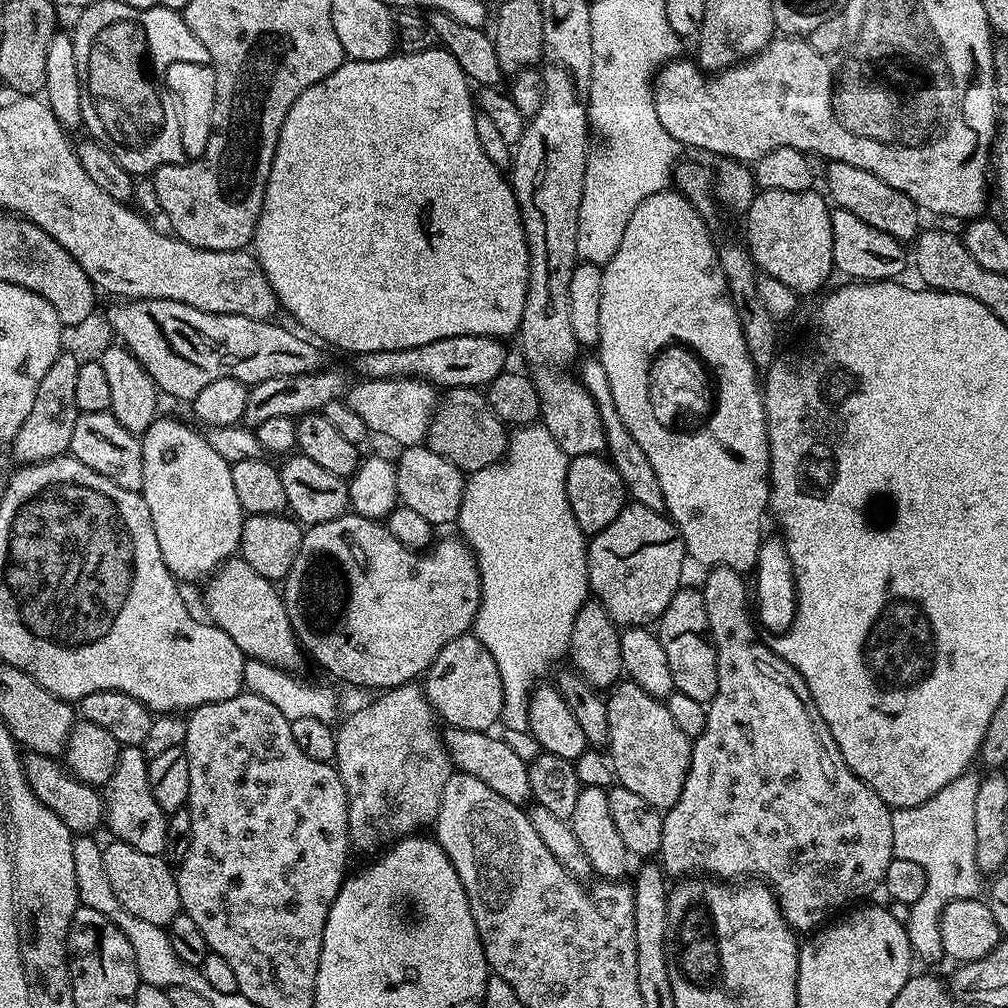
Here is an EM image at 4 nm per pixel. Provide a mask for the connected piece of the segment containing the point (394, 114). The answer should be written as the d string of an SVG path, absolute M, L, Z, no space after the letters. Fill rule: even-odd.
M442 46L427 48L421 52L406 52L393 54L381 60L349 60L345 59L334 74L322 78L322 82L314 82L290 106L290 114L286 114L286 122L280 131L278 146L274 154L274 162L270 166L270 178L266 182L266 194L262 202L262 214L258 218L258 226L254 237L254 255L256 261L262 266L266 274L269 286L274 290L279 307L284 308L301 324L299 327L305 333L311 334L317 341L325 340L328 344L337 344L344 352L359 354L361 352L377 352L378 350L406 350L407 348L421 348L430 342L438 342L442 338L454 338L455 336L504 336L515 337L520 331L520 323L523 320L523 307L527 305L528 275L530 274L530 254L528 253L527 236L524 233L520 207L516 201L516 195L512 193L509 177L501 169L497 168L490 158L486 158L486 150L482 150L482 142L478 142L478 130L476 129L477 105L474 103L474 92L470 87L467 74L458 66L458 62Z

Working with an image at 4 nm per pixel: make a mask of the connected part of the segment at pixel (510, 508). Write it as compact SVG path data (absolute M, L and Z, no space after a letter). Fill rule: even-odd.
M540 422L517 427L509 435L504 459L467 477L458 521L459 535L471 548L480 571L480 605L474 635L490 650L502 678L504 705L500 724L522 734L530 726L529 699L556 659L569 651L574 618L578 618L578 610L590 596L586 533L578 526L566 494L569 459Z

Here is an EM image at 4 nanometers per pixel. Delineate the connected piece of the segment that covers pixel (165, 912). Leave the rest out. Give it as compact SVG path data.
M113 839L111 843L103 845L103 869L106 870L110 888L122 907L136 918L152 922L159 928L164 928L176 916L181 915L178 882L173 865L164 856L142 854L142 850L134 850L134 846L121 840Z

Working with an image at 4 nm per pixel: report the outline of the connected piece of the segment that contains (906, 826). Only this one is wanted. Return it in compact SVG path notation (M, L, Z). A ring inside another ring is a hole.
M969 770L962 773L957 780L950 782L934 798L922 802L917 808L897 808L893 811L896 817L896 844L892 847L893 857L918 862L926 874L926 888L922 896L911 905L910 918L907 922L908 937L913 953L924 960L945 959L942 950L942 934L940 919L942 910L955 900L975 900L981 895L980 879L982 873L976 857L976 839L974 838L974 805L978 803L978 786L982 779L981 773Z

